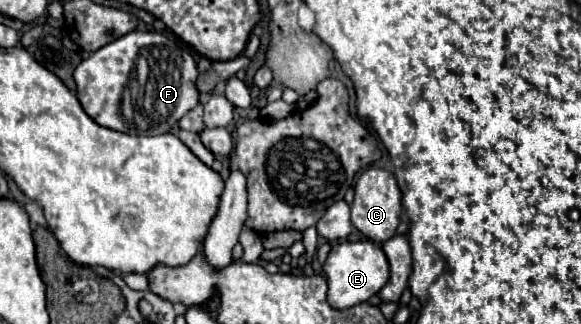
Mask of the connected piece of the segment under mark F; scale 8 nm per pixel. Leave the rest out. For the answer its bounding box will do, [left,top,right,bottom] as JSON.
[75,30,199,136]

